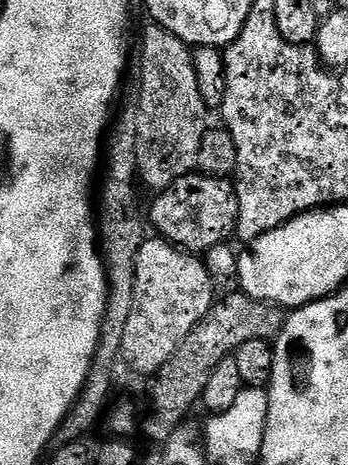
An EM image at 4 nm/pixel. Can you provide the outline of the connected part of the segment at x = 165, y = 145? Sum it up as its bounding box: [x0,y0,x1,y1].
[137,40,209,192]

